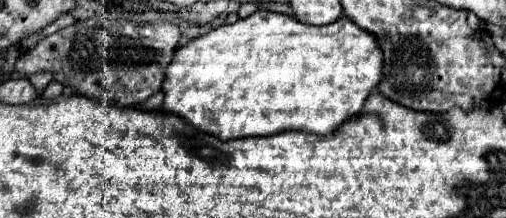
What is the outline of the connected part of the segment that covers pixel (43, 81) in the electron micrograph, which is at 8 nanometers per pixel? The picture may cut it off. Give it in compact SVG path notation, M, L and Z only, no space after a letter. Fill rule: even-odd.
M39 71L39 73L33 73L31 77L29 77L29 81L35 85L35 89L39 91L39 95L43 93L43 89L47 87L47 83L53 79L53 73L49 73L49 71Z

